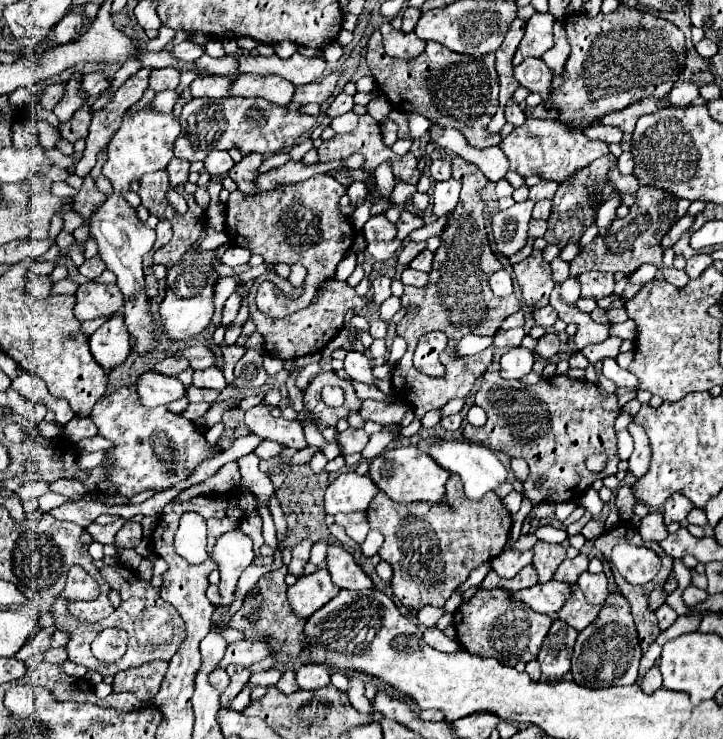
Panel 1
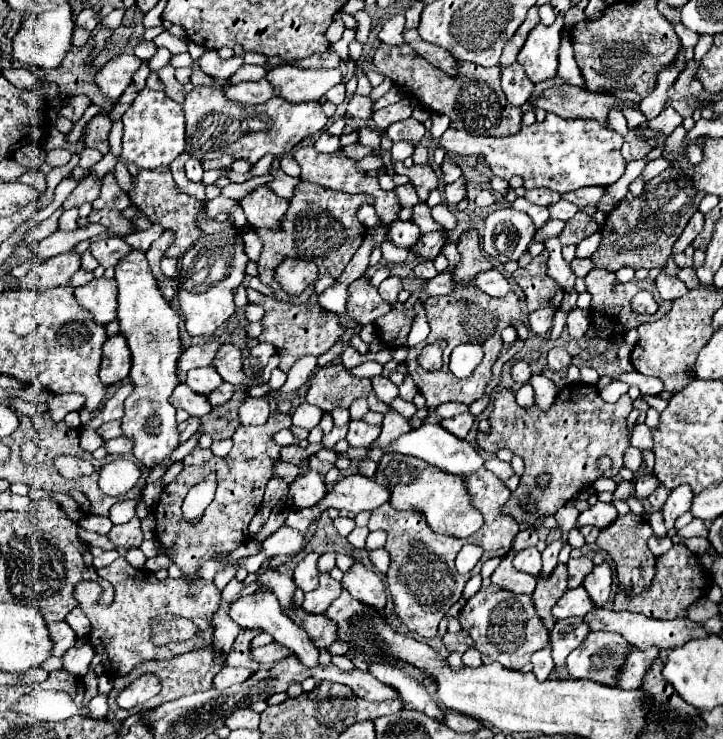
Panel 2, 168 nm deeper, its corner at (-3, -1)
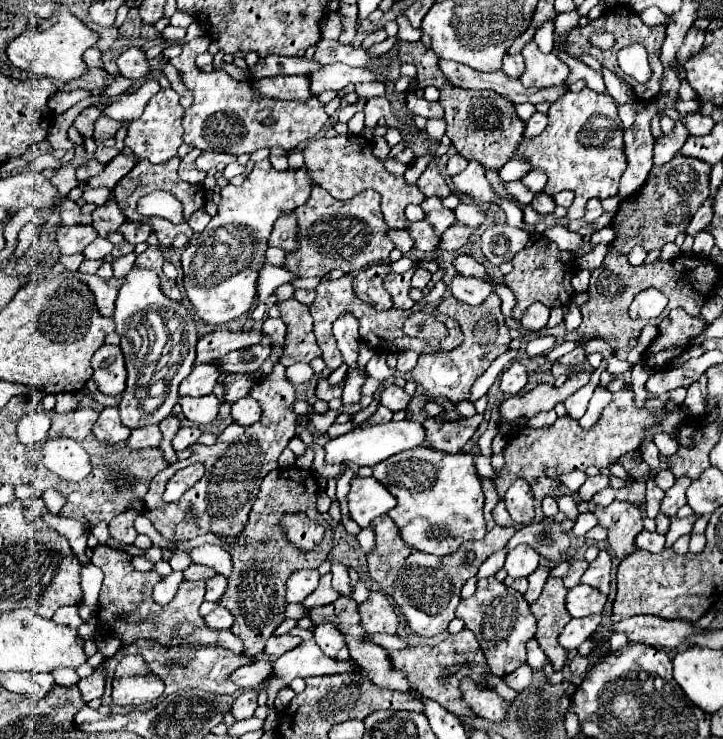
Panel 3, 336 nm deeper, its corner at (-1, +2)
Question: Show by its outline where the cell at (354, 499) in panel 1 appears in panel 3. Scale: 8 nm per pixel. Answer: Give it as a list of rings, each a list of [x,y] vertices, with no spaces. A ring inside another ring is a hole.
[[[373,476],[351,480],[349,514],[361,528],[365,528],[377,516],[387,514],[395,504],[395,496]]]

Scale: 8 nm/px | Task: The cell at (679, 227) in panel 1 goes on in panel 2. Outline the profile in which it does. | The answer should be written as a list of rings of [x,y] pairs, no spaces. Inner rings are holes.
[[[697,211],[697,213],[689,219],[689,223],[687,223],[685,231],[681,233],[681,237],[675,241],[675,245],[673,245],[673,253],[683,253],[685,247],[691,245],[691,241],[701,233],[701,229],[703,229],[703,213]]]

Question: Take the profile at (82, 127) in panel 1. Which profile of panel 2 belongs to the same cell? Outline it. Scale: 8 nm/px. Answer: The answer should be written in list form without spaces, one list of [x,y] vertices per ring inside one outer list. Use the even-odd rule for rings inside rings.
[[[95,115],[89,123],[87,123],[87,131],[83,135],[85,147],[97,149],[103,155],[107,153],[109,145],[107,145],[107,133],[111,131],[111,121],[107,115]]]

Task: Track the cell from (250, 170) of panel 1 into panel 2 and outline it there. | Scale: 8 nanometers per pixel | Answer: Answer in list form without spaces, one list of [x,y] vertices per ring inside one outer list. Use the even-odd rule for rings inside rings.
[[[259,185],[241,199],[241,207],[251,225],[271,229],[277,227],[281,215],[285,215],[287,199],[277,197],[267,185]]]

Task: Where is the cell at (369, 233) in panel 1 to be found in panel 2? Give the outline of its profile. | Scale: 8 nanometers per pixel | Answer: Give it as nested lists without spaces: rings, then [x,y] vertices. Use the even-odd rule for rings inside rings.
[[[393,221],[387,227],[387,239],[393,241],[397,247],[413,247],[419,239],[419,231],[417,225],[413,225],[411,221]]]

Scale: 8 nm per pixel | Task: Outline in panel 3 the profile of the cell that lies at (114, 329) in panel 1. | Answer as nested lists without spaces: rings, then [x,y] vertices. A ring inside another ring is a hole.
[[[109,344],[101,346],[91,358],[91,366],[93,366],[91,380],[95,382],[101,394],[117,396],[125,390],[127,372],[119,346],[109,346]]]

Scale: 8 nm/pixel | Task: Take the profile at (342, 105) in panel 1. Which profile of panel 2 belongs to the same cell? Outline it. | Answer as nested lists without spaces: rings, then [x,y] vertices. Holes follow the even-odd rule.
[[[353,95],[347,103],[347,113],[353,117],[369,119],[373,115],[373,101],[369,97],[363,97],[363,95]]]

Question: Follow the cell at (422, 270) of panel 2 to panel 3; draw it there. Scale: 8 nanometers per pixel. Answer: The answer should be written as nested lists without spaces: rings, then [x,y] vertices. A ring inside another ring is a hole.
[[[417,268],[417,272],[413,274],[411,284],[413,284],[413,288],[417,288],[417,290],[425,290],[427,284],[429,284],[429,280],[431,280],[431,272],[427,272],[427,270],[423,270],[423,268]]]

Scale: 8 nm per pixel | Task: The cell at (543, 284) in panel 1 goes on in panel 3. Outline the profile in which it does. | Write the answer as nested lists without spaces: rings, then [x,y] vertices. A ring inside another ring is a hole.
[[[539,236],[531,246],[523,248],[519,254],[513,256],[513,270],[503,278],[505,286],[515,294],[517,304],[513,308],[513,318],[519,320],[525,308],[531,302],[543,302],[549,308],[561,308],[571,302],[573,286],[571,276],[575,272],[575,258],[573,254],[561,254],[557,244],[547,240],[547,236]]]

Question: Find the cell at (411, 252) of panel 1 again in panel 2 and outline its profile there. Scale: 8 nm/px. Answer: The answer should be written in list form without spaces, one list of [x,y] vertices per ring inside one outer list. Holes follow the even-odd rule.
[[[429,233],[429,235],[423,235],[417,245],[411,247],[411,251],[419,257],[425,257],[425,259],[435,259],[439,253],[441,253],[441,247],[443,247],[445,239],[441,233]]]

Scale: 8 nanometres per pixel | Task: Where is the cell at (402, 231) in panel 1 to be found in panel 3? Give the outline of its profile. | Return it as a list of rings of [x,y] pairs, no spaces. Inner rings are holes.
[[[431,196],[431,198],[425,198],[425,202],[421,204],[421,208],[425,210],[427,214],[427,220],[431,222],[431,226],[435,228],[435,232],[445,232],[453,222],[455,222],[455,214],[451,210],[447,210],[443,204],[441,204],[441,198],[437,196]]]

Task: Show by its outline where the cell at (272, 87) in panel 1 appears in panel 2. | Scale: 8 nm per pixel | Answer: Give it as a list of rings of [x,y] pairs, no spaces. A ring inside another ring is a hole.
[[[279,65],[269,69],[265,79],[273,85],[273,91],[277,91],[279,97],[289,103],[303,103],[319,101],[327,89],[341,81],[341,71],[301,71],[293,65]]]

